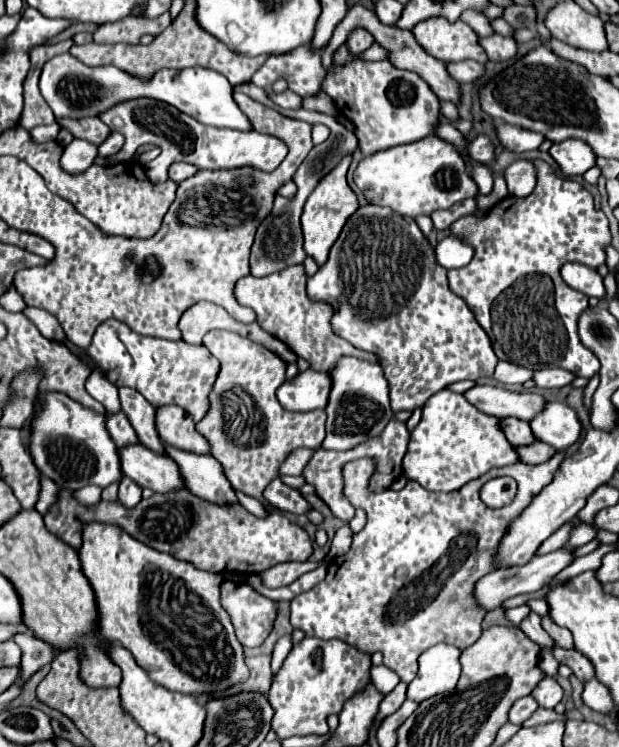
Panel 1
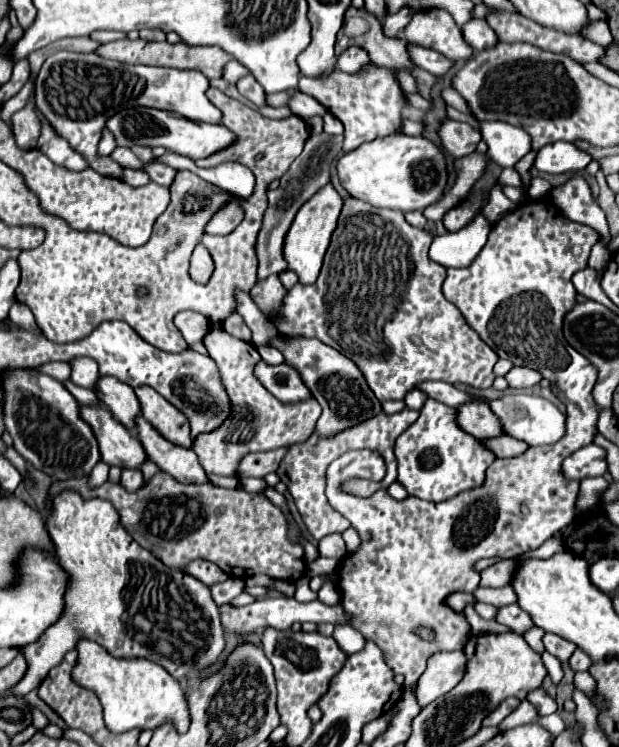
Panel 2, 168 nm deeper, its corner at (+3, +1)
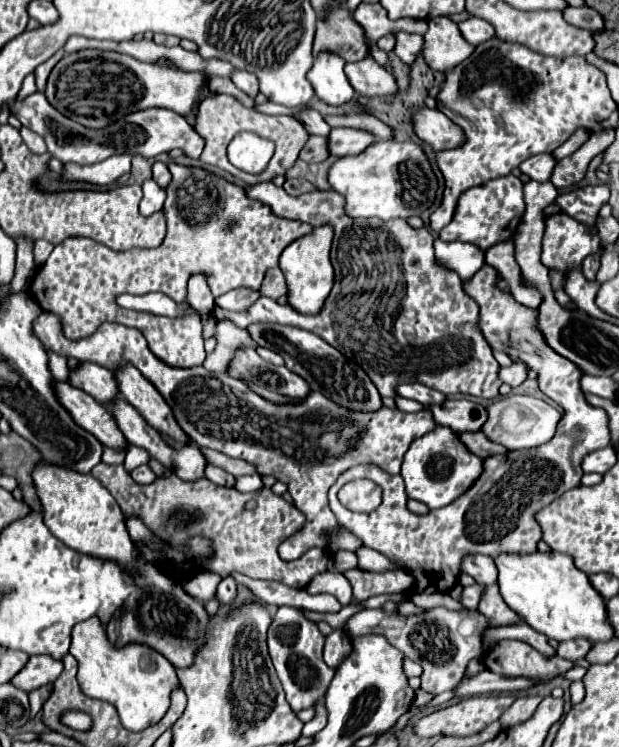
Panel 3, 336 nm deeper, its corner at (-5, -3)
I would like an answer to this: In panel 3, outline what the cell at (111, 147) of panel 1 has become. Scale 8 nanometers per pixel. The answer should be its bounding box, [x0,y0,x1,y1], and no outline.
[140,179,166,215]

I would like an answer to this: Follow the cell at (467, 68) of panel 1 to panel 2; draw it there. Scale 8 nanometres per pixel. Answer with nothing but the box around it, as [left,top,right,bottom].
[408,43,452,77]

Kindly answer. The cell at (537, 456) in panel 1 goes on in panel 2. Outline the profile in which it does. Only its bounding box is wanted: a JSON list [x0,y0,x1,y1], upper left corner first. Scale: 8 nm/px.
[480,435,528,457]

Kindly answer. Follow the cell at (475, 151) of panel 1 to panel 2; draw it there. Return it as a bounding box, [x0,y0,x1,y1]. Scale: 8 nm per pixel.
[438,119,482,157]

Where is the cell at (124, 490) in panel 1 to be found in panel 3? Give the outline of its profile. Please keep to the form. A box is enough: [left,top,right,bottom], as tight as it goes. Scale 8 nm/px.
[130,465,156,485]

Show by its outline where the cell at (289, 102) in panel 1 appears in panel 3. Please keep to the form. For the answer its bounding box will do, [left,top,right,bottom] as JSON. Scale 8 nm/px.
[230,71,260,99]

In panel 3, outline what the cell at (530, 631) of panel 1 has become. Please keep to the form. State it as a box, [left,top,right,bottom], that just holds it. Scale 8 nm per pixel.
[478,585,522,627]

